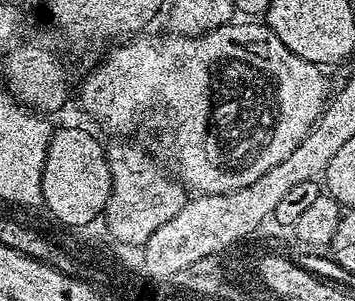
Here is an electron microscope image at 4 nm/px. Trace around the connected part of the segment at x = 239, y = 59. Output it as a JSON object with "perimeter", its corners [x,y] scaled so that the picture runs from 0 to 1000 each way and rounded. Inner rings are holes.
{"perimeter":[[[651,73],[620,86],[594,106],[577,106],[572,120],[518,120],[510,113],[476,113],[479,120],[411,120],[423,113],[392,113],[330,153],[313,156],[296,176],[299,186],[254,243],[242,252],[242,269],[231,279],[231,359],[276,412],[290,412],[310,439],[327,439],[330,455],[366,458],[377,435],[408,405],[423,385],[423,425],[445,439],[445,465],[456,475],[462,502],[479,515],[479,532],[490,542],[499,595],[510,601],[527,628],[558,645],[594,651],[597,645],[642,645],[654,631],[676,631],[687,618],[710,618],[721,591],[744,591],[766,551],[789,551],[845,472],[856,472],[865,445],[885,429],[896,405],[896,389],[907,382],[907,362],[924,342],[924,302],[918,306],[918,252],[904,223],[811,166],[789,126],[746,73],[682,73],[670,80]]]}

